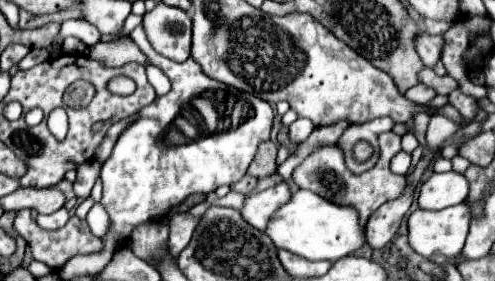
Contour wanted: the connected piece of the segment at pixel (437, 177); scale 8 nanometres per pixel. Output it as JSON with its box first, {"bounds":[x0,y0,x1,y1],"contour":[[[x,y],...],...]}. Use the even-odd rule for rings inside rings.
{"bounds":[418,172,468,210],"contour":[[[458,172],[432,174],[420,188],[418,204],[424,210],[442,210],[462,204],[468,196],[468,180]]]}

